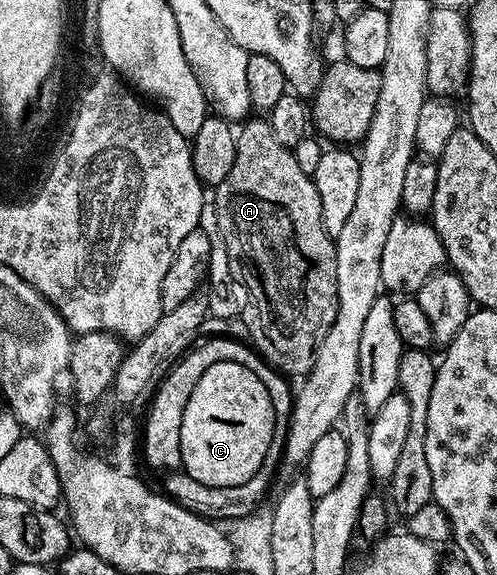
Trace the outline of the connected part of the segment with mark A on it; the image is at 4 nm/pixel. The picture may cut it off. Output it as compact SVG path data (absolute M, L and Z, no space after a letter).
M247 118L241 124L242 131L240 127L236 135L236 161L232 161L232 170L218 183L212 198L230 263L234 269L242 267L241 282L254 290L258 302L262 331L255 333L253 346L283 376L302 377L313 367L320 341L332 329L332 321L336 321L336 249L334 239L322 224L320 193L316 193L313 178L300 169L293 150L276 141L269 122L254 118Z

